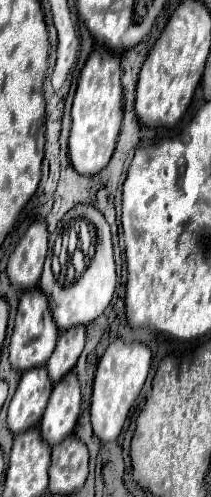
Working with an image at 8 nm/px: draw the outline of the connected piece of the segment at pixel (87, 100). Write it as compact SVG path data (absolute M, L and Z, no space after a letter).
M96 47L80 73L78 89L72 103L72 129L68 151L74 169L82 175L94 175L104 169L114 153L124 115L124 89L120 77L120 55L106 47Z

